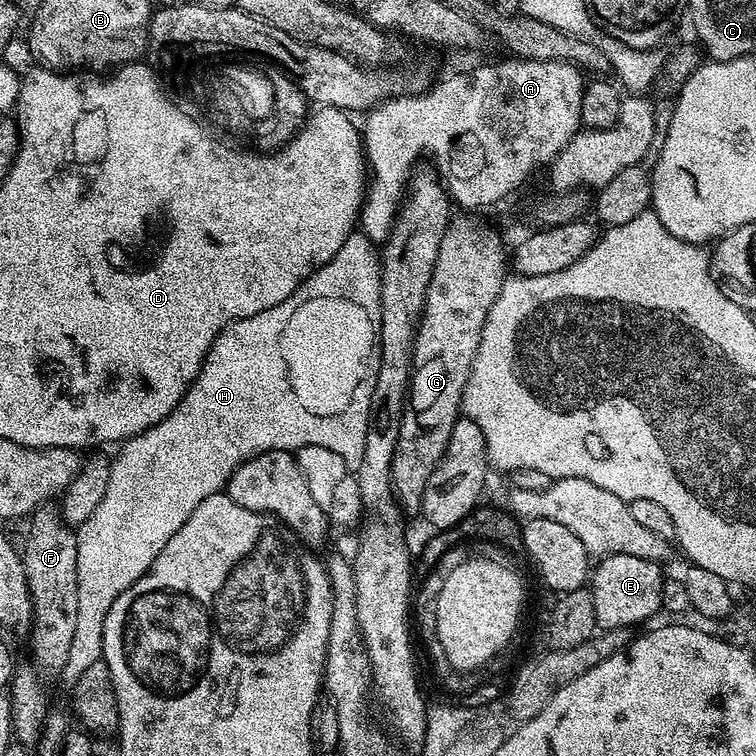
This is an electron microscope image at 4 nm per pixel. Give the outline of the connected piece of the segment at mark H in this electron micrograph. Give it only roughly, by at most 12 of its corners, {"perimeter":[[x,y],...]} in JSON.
{"perimeter":[[359,230],[234,320],[119,445],[76,532],[72,683],[122,594],[250,458],[362,462],[380,357]]}

